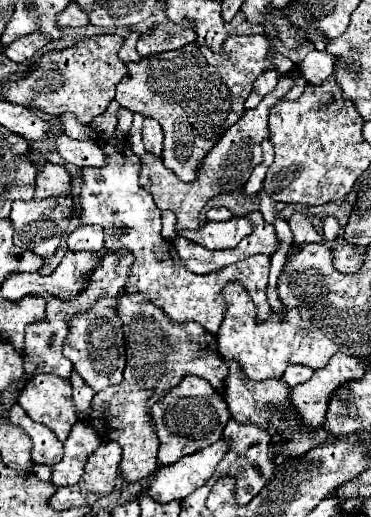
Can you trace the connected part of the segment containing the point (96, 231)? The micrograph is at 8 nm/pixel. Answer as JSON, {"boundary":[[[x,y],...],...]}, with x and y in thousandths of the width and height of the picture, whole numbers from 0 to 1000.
{"boundary":[[[213,437],[202,441],[186,460],[181,460],[181,484],[191,487],[218,487],[218,484],[240,484],[240,487],[283,487],[283,472],[278,472],[278,445],[261,437]]]}

